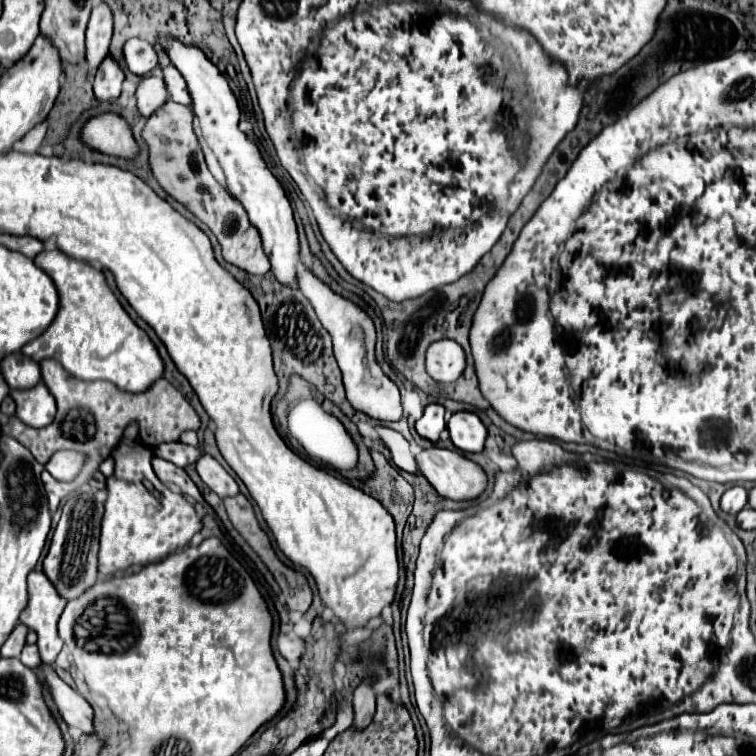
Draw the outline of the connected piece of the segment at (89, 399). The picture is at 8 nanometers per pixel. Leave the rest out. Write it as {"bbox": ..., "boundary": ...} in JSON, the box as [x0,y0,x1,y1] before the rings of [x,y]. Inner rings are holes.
{"bbox":[1,358,201,512],"boundary":[[[45,358],[39,364],[41,364],[43,382],[47,384],[49,392],[53,392],[53,398],[57,400],[55,420],[45,428],[31,428],[27,424],[19,422],[19,418],[11,416],[11,420],[1,430],[3,430],[3,434],[21,442],[39,464],[47,464],[49,458],[53,456],[53,452],[63,450],[63,448],[81,450],[89,456],[83,472],[73,482],[59,482],[59,480],[53,480],[53,476],[49,472],[41,472],[41,480],[47,490],[47,496],[49,496],[49,510],[51,512],[57,510],[61,498],[65,498],[67,494],[71,494],[73,490],[83,486],[99,470],[99,464],[119,444],[123,430],[129,422],[133,422],[133,420],[139,422],[141,442],[149,450],[153,450],[161,442],[179,440],[181,432],[197,430],[201,424],[199,416],[191,408],[191,404],[165,378],[159,378],[157,382],[153,382],[145,392],[133,394],[133,392],[119,390],[115,384],[111,384],[107,380],[93,380],[93,382],[77,380],[53,358]]]}

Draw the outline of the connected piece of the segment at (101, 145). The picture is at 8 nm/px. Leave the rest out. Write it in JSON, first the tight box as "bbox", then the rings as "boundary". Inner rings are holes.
{"bbox":[81,112,141,160],"boundary":[[[101,112],[81,128],[81,142],[101,154],[135,160],[141,152],[129,122],[115,112]]]}

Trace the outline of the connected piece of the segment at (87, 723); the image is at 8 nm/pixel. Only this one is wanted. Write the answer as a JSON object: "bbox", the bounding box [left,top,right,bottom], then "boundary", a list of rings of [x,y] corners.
{"bbox":[41,666,95,734],"boundary":[[[41,666],[43,674],[45,674],[45,682],[49,684],[51,688],[51,694],[57,702],[57,708],[63,716],[63,720],[69,724],[69,726],[75,726],[79,728],[81,732],[85,734],[95,734],[95,728],[93,728],[93,708],[91,704],[77,692],[73,690],[71,686],[67,686],[51,666]]]}

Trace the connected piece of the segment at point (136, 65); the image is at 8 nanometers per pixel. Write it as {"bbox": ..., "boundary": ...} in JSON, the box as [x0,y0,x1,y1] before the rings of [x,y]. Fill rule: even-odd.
{"bbox":[125,38,159,76],"boundary":[[[131,38],[125,44],[125,62],[133,74],[145,76],[159,64],[159,54],[151,42],[143,38]]]}

